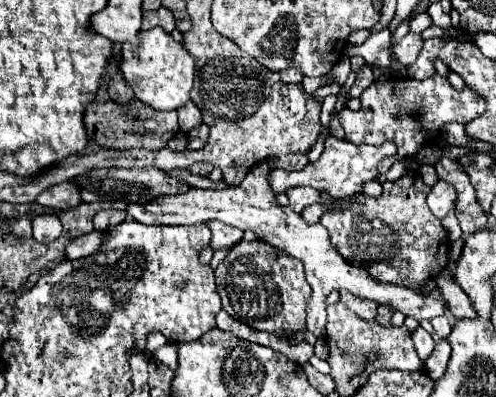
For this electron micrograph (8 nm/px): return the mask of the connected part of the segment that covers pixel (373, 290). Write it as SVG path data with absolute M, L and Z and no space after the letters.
M266 161L254 165L242 185L222 189L222 191L208 191L208 189L190 189L184 195L168 195L168 197L158 197L150 201L148 205L130 205L126 213L146 225L196 225L196 223L206 223L212 219L218 219L222 223L228 223L232 227L238 227L242 231L250 229L256 233L256 237L264 243L274 245L276 249L300 259L304 263L306 271L306 281L312 287L312 297L308 301L308 329L318 337L324 339L326 335L326 305L324 299L330 291L334 289L346 289L354 293L356 297L362 299L372 299L382 307L388 307L392 311L400 311L406 317L414 317L416 321L422 319L432 319L438 317L446 311L446 305L438 297L428 297L428 295L418 295L412 289L400 287L400 285L384 285L380 281L374 281L366 269L350 265L328 241L328 231L320 223L306 223L298 213L294 213L290 207L278 205L270 185L268 185L268 173L270 165Z

